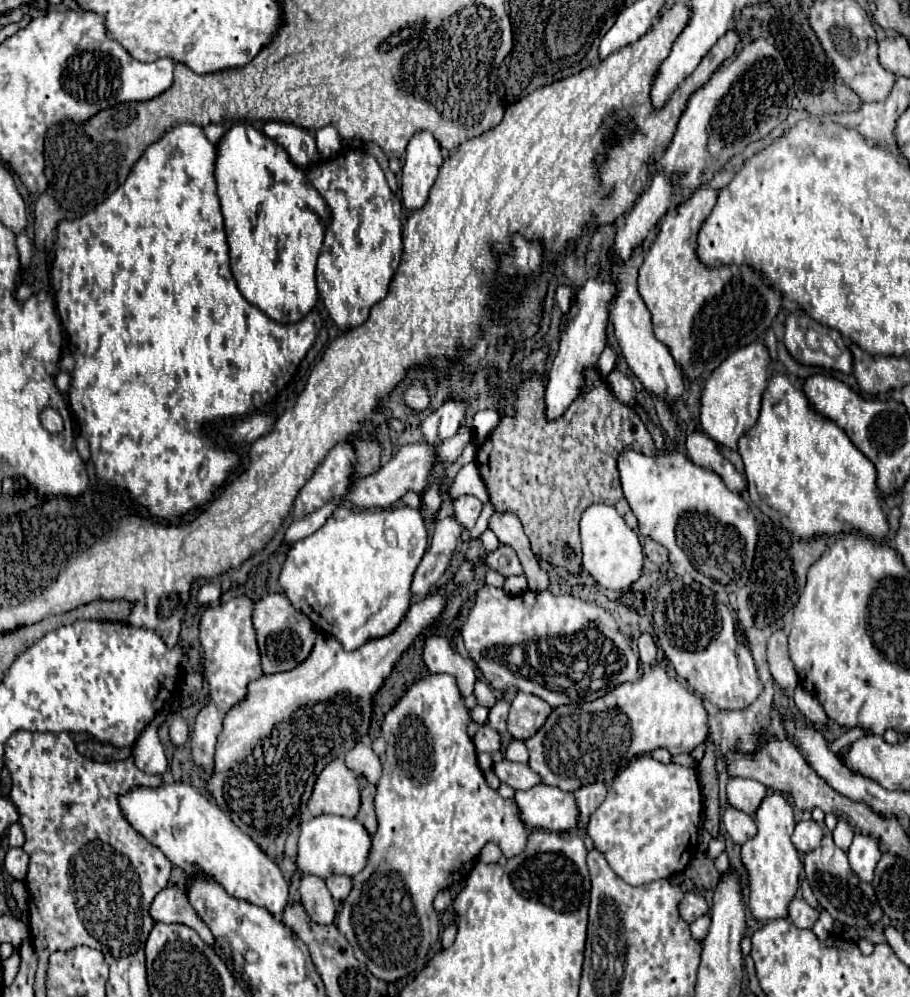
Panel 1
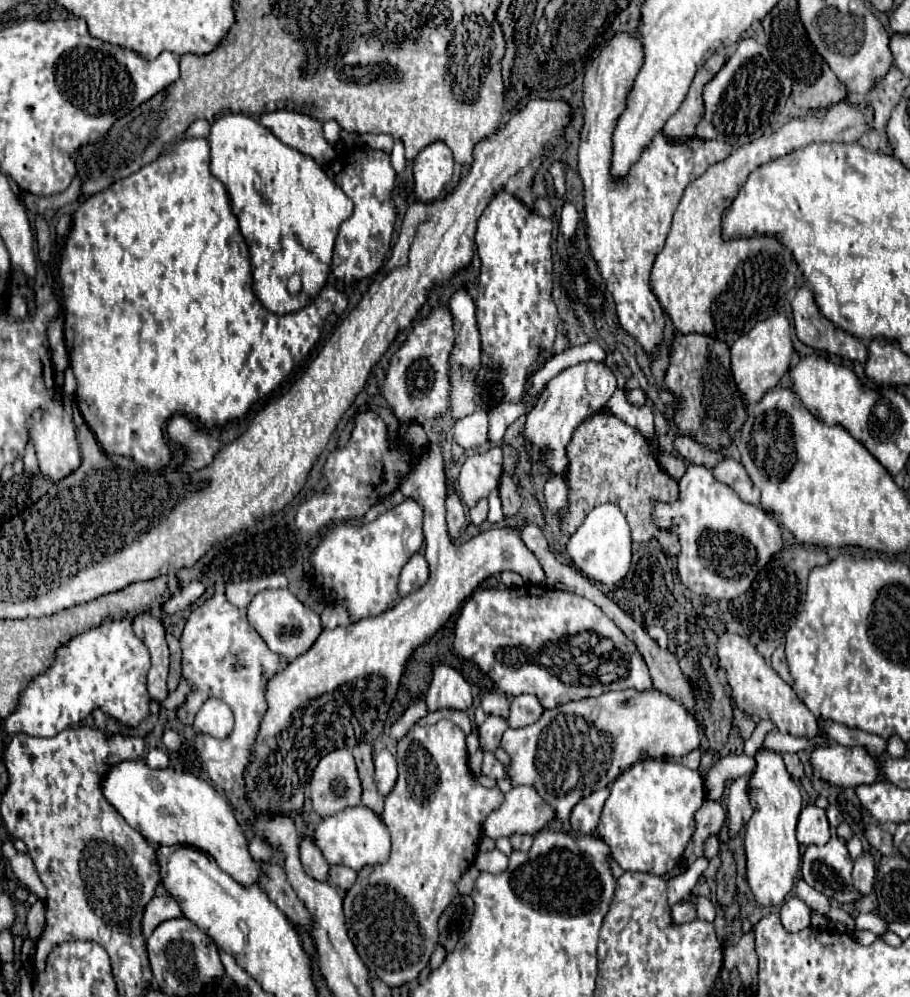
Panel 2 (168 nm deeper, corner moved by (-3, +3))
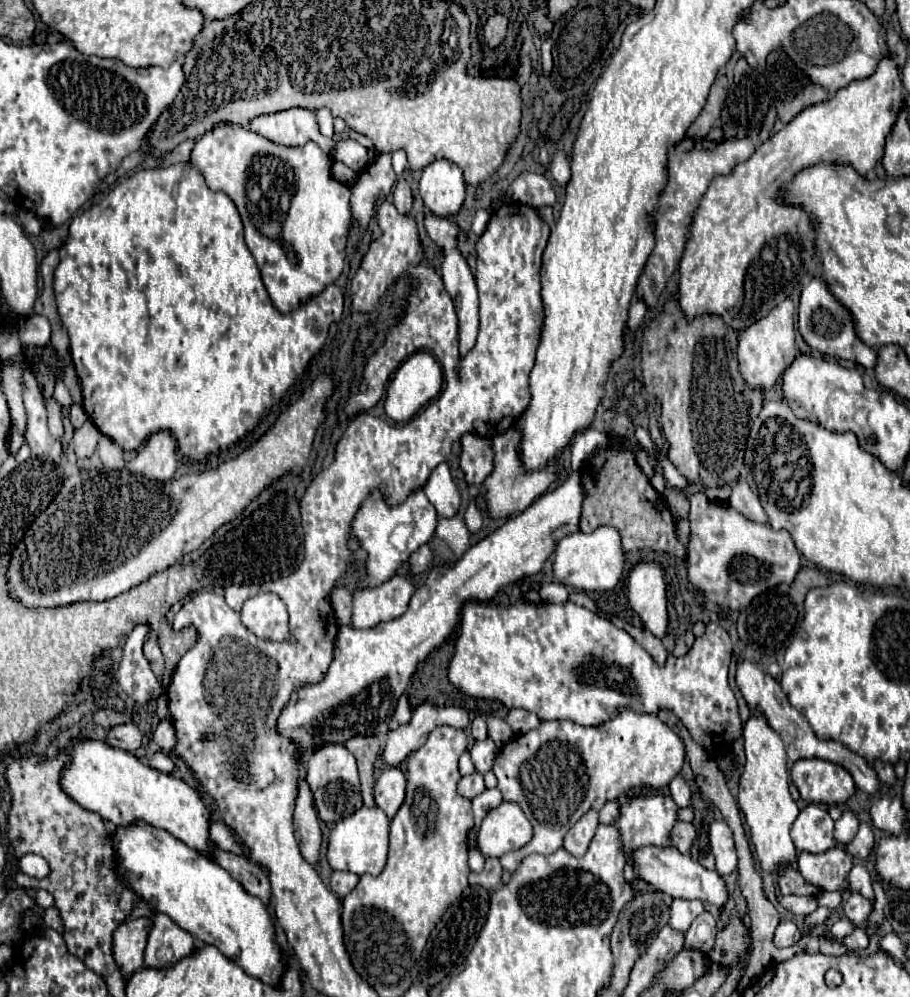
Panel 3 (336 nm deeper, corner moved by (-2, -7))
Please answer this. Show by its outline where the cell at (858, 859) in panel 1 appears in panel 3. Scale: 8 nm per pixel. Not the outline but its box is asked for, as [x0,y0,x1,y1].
[844,891,872,927]

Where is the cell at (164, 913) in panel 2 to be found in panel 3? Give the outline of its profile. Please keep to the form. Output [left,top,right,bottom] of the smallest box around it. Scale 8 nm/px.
[114,917,152,977]

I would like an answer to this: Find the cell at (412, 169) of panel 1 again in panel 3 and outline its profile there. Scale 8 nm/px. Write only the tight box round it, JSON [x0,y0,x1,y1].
[420,159,466,217]

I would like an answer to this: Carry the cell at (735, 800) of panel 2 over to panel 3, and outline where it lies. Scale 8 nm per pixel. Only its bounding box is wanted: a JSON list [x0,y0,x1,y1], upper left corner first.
[710,821,736,875]

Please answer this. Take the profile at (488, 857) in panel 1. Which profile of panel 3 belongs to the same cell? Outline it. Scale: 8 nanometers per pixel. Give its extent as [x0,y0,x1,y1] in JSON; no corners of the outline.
[492,709,686,871]

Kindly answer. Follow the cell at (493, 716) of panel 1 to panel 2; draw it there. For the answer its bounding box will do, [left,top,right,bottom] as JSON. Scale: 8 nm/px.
[479,715,507,751]

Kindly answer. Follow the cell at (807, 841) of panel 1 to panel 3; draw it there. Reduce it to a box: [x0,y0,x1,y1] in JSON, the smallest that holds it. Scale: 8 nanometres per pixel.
[792,803,834,853]

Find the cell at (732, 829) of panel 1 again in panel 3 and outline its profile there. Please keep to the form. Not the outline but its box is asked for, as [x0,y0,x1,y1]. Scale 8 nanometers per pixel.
[672,821,698,855]

